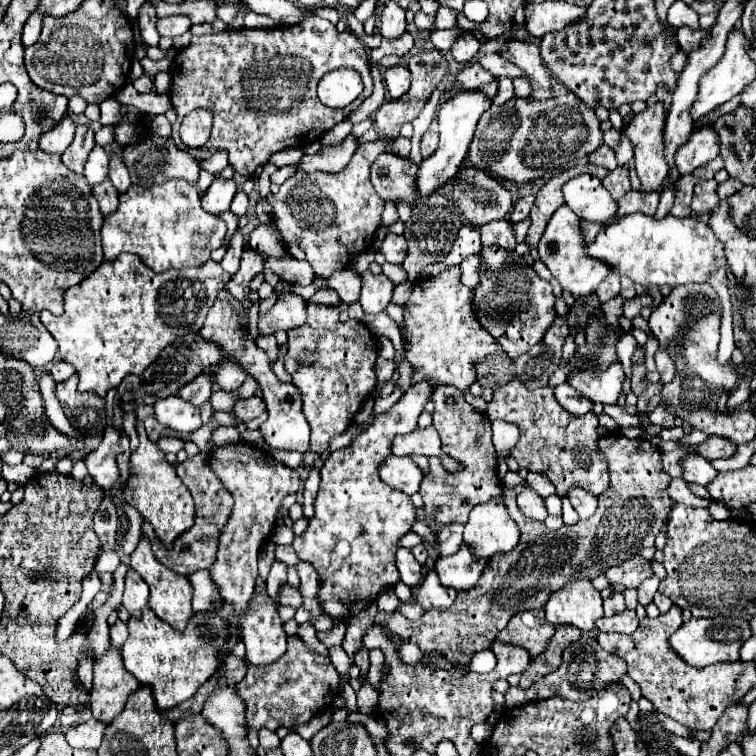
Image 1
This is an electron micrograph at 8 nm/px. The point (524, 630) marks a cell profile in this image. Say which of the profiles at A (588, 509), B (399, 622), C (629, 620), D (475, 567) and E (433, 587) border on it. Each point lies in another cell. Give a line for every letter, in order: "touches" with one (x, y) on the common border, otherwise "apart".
A: apart
B: touches (513, 615)
C: apart
D: apart
E: apart

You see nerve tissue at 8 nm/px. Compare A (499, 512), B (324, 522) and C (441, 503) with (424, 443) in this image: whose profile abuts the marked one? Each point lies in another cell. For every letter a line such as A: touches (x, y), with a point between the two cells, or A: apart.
A: apart
B: touches (400, 434)
C: touches (439, 437)

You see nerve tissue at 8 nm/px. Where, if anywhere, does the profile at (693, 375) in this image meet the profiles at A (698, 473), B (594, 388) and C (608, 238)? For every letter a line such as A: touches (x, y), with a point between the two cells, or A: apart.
A: apart
B: apart
C: touches (719, 310)

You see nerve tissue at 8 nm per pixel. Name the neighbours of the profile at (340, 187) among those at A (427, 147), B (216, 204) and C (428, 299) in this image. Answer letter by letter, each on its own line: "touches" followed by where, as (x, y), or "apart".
A: apart
B: apart
C: apart

